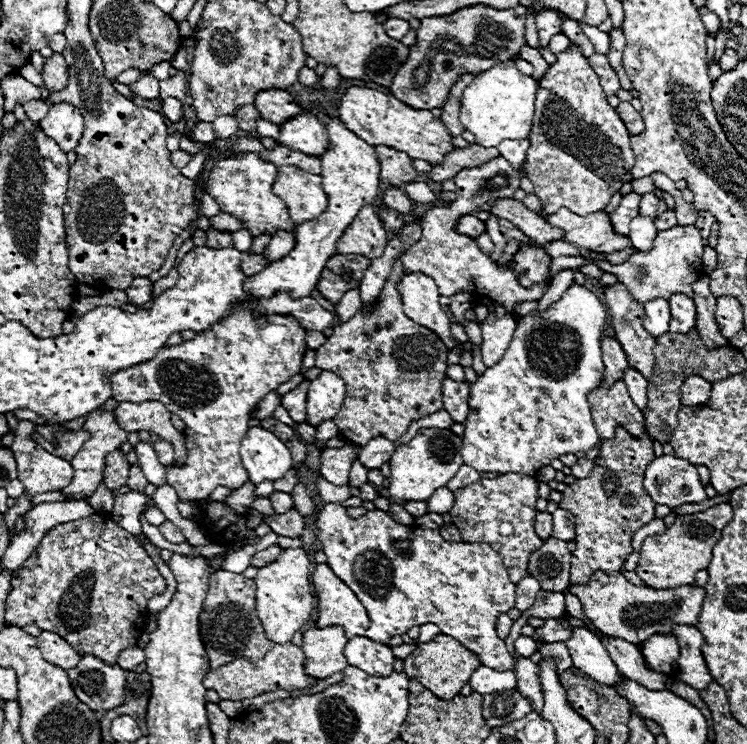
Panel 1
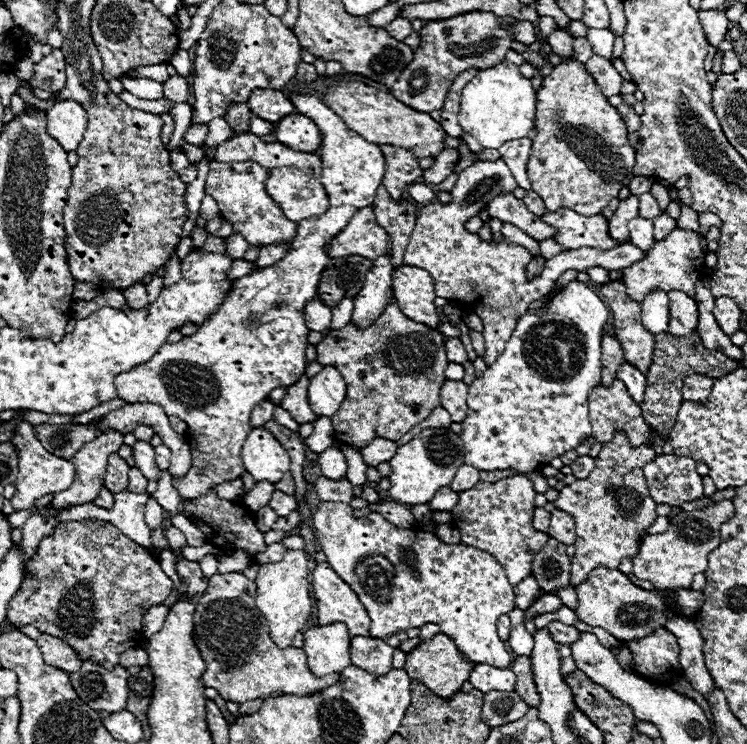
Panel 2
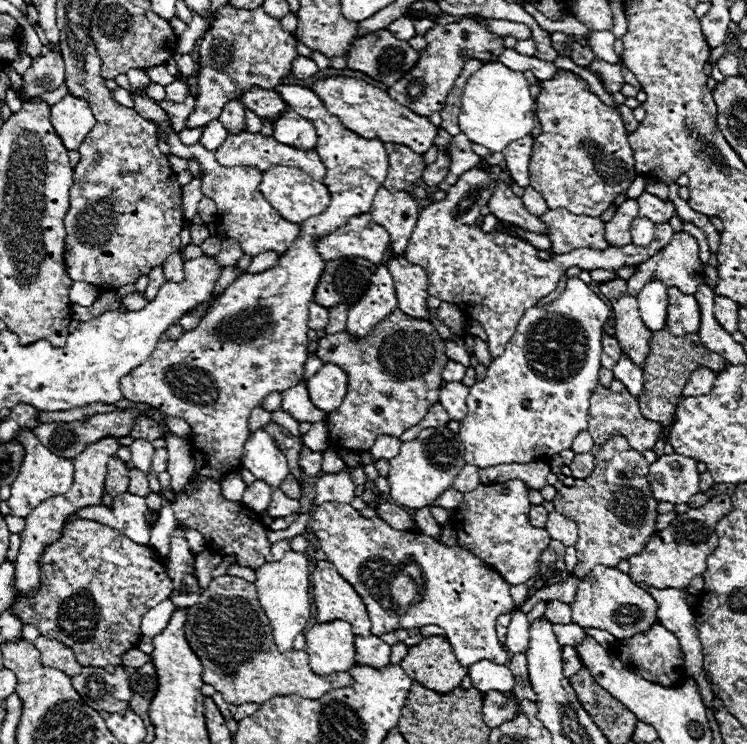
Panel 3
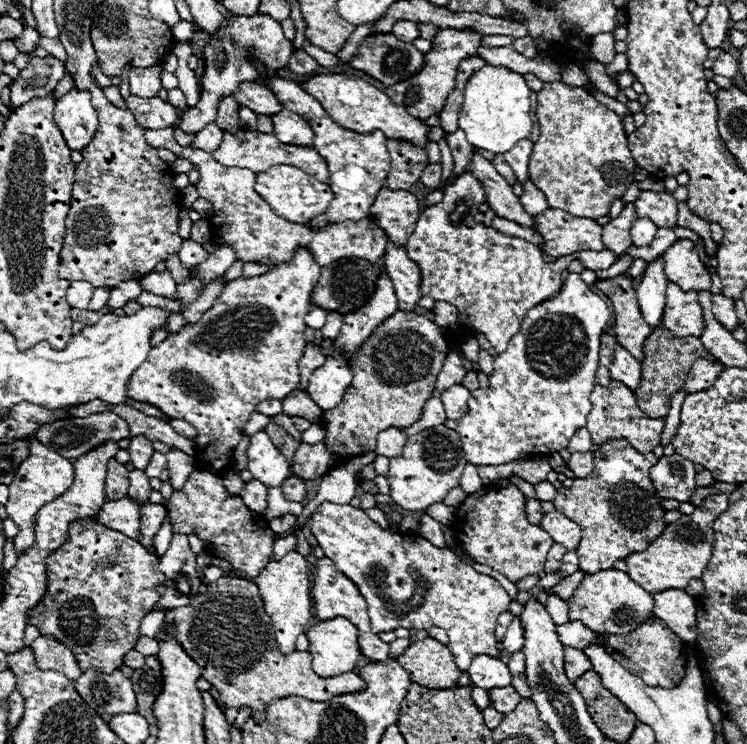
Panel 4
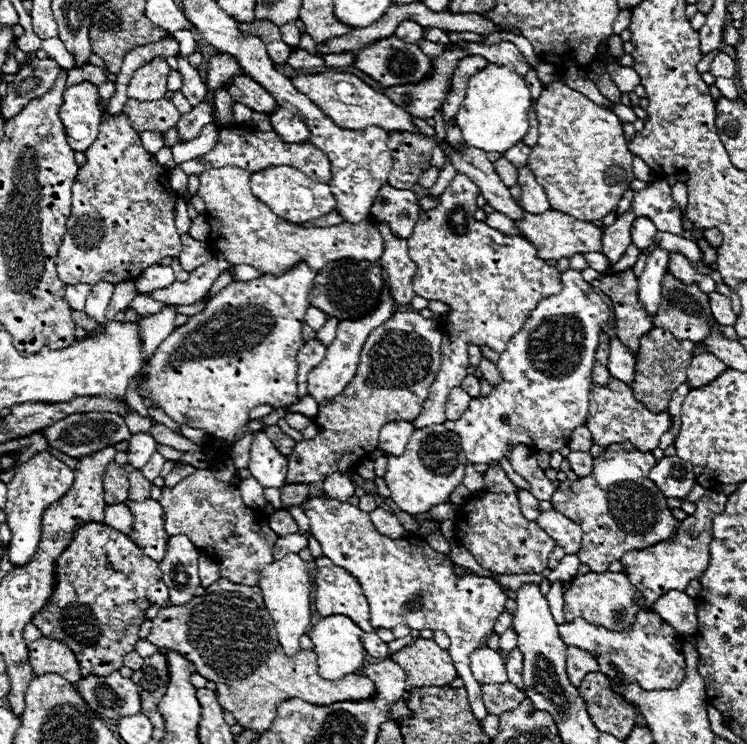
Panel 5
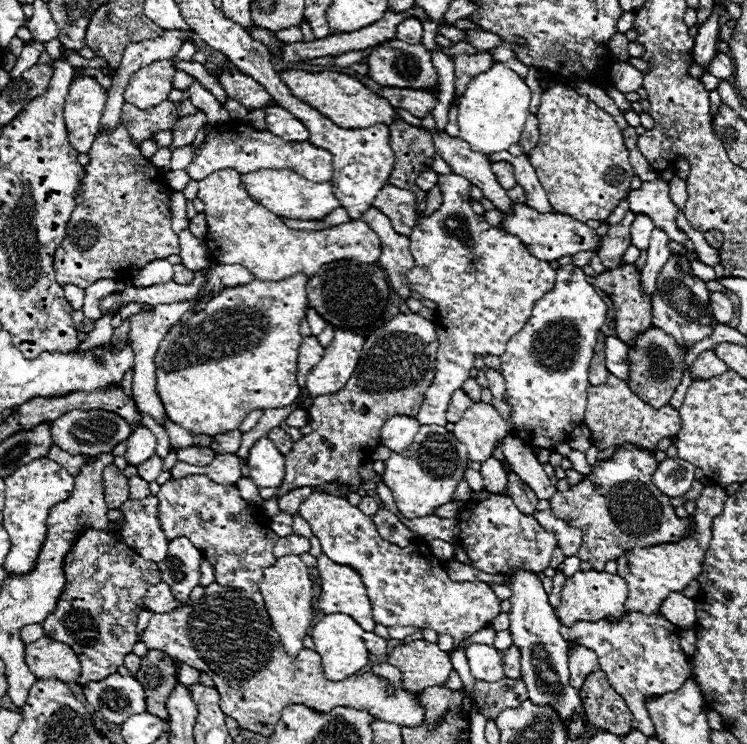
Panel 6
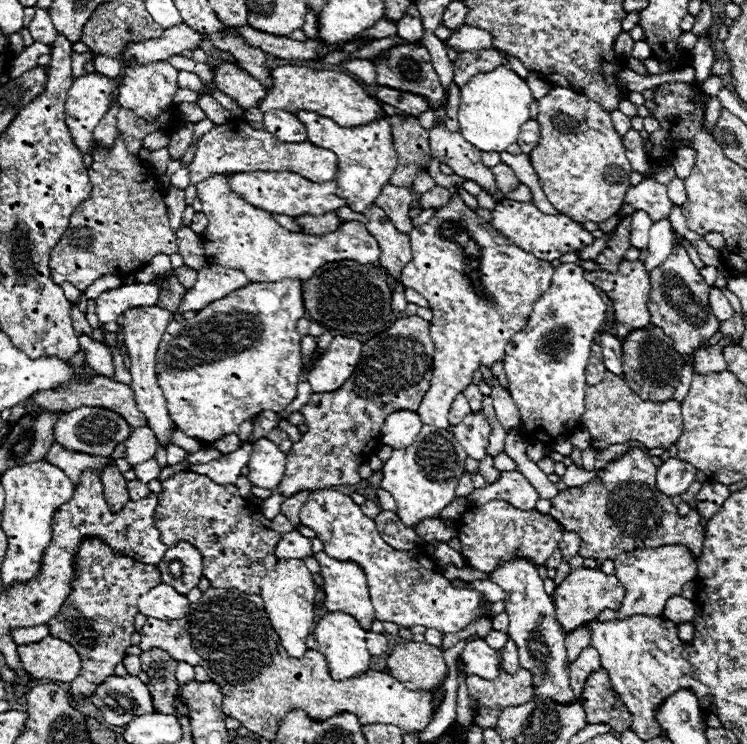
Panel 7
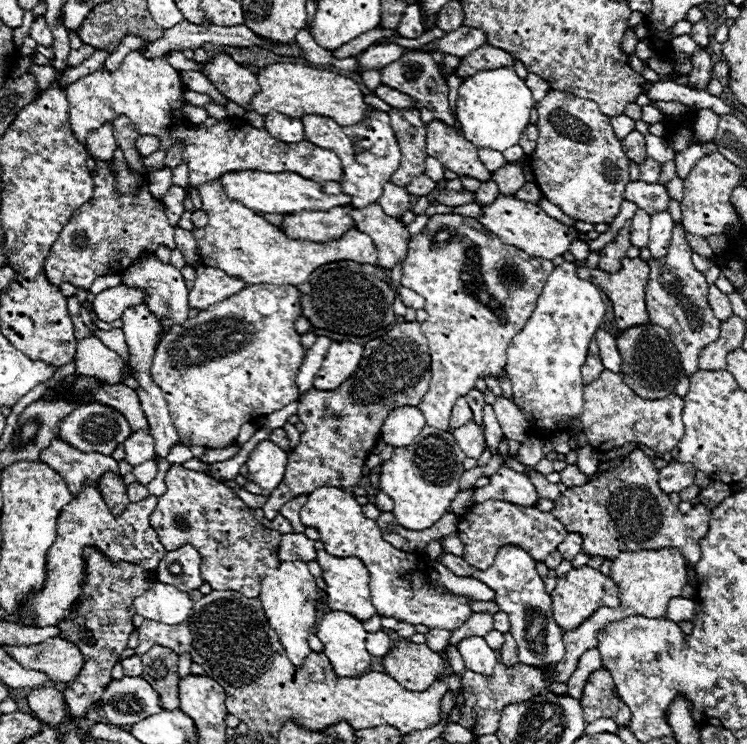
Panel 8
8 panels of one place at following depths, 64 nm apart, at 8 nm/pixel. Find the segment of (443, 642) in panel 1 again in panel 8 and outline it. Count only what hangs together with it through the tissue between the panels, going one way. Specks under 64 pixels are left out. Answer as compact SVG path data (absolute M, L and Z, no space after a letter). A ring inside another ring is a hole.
M398 642L382 660L384 672L406 690L422 692L444 672L444 660L426 644Z

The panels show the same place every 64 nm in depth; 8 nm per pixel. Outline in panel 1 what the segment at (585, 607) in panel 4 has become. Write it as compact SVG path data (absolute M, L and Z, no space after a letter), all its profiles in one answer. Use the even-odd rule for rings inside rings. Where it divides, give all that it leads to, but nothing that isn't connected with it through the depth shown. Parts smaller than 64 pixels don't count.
M596 572L592 574L590 582L584 586L570 586L568 592L576 594L580 598L584 616L604 634L622 638L630 644L640 644L652 634L672 634L672 624L696 624L702 602L704 602L704 588L698 586L680 586L670 590L654 590L646 586L634 586L630 584L624 574L612 572Z

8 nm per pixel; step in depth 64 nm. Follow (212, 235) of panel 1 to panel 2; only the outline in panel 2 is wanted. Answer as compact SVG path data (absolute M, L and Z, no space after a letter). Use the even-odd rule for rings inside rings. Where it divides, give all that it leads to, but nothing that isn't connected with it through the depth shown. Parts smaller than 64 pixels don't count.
M208 234L202 250L208 250L208 252L224 252L224 250L226 250L226 244L224 244L222 238L216 238L216 236Z

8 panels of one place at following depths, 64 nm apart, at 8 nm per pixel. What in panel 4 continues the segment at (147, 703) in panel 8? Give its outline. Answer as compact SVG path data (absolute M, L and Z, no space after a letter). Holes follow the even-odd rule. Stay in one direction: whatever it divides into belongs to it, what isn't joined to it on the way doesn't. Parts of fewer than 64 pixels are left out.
M86 670L78 680L72 682L78 694L100 714L124 714L136 712L136 694L132 680L122 676L120 670L114 674L102 674Z

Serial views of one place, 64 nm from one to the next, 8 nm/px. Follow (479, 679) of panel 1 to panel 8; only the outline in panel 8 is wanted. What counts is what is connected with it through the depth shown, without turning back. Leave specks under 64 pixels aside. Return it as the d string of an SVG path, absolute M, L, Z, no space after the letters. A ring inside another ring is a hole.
M470 636L458 642L458 650L464 658L464 664L468 670L478 672L478 674L492 674L496 666L496 652L486 644L484 638L480 636Z

